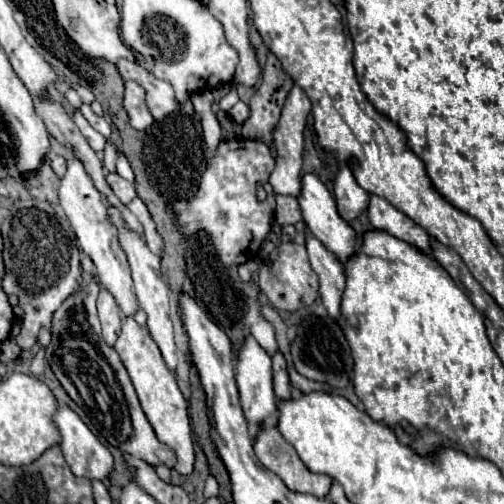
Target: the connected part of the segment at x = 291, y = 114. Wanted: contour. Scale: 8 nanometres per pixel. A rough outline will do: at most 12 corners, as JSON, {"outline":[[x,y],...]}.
{"outline":[[293,86],[273,130],[277,194],[301,190],[303,128],[311,102]]}

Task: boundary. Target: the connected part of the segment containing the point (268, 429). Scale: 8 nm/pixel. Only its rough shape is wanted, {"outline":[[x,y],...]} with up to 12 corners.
{"outline":[[263,426],[253,442],[289,490],[325,498],[331,478],[313,474],[281,436]]}

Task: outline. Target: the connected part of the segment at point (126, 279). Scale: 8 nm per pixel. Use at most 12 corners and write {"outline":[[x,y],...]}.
{"outline":[[67,154],[59,202],[123,316],[139,310],[117,230]]}

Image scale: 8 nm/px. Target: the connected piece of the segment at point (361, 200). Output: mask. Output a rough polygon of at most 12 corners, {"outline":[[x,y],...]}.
{"outline":[[341,168],[333,192],[339,216],[355,220],[369,204],[369,194]]}

